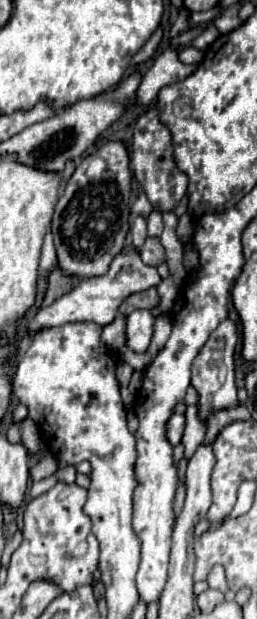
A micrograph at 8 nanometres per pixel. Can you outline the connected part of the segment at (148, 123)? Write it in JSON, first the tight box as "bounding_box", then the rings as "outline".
{"bounding_box":[130,107,188,213],"outline":[[[152,107],[148,109],[134,127],[134,139],[132,139],[132,155],[130,155],[130,167],[134,171],[134,177],[142,185],[148,201],[152,203],[154,209],[160,213],[174,211],[180,203],[180,199],[186,195],[188,187],[188,177],[176,169],[174,157],[172,157],[172,137],[170,131],[160,123],[158,119],[158,109]]]}

